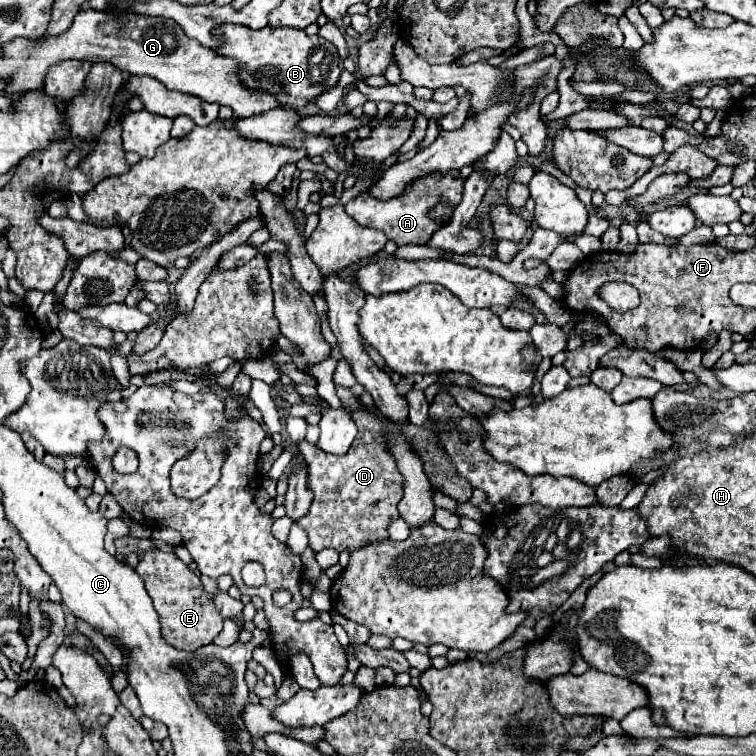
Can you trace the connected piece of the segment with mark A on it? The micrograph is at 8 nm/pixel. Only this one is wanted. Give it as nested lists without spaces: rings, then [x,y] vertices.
[[[449,170],[449,172],[435,172],[435,174],[425,174],[421,178],[415,178],[411,182],[411,186],[407,190],[403,190],[403,194],[389,198],[389,200],[377,200],[369,194],[369,188],[365,188],[353,202],[349,202],[345,206],[345,212],[359,222],[359,226],[365,228],[377,228],[383,230],[387,240],[393,240],[397,246],[403,244],[419,244],[425,246],[429,242],[429,238],[441,230],[441,226],[445,226],[447,222],[441,222],[439,218],[431,218],[429,214],[433,212],[433,206],[437,206],[437,202],[445,202],[449,206],[457,206],[461,202],[461,194],[463,194],[463,178],[459,174],[459,170]]]

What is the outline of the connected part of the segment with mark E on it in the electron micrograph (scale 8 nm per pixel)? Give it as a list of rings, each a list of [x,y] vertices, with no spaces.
[[[149,550],[139,556],[135,572],[141,576],[147,594],[153,600],[153,606],[159,614],[161,634],[177,650],[197,650],[205,644],[211,644],[223,628],[223,618],[213,602],[213,594],[207,594],[201,586],[201,580],[183,564],[177,556],[165,554],[161,550]]]

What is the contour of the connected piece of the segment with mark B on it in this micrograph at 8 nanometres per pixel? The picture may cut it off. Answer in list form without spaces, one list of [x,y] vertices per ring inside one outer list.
[[[223,24],[217,26],[217,34],[225,38],[225,44],[217,52],[239,60],[243,84],[273,92],[283,106],[303,108],[319,94],[333,88],[343,72],[337,48],[321,36],[307,36],[305,30],[299,28],[265,26],[261,30],[251,30],[239,24]]]

